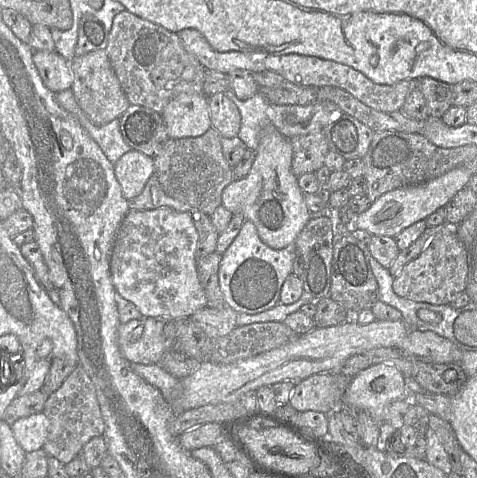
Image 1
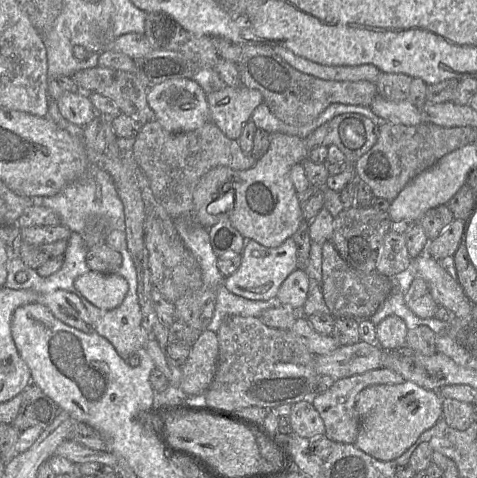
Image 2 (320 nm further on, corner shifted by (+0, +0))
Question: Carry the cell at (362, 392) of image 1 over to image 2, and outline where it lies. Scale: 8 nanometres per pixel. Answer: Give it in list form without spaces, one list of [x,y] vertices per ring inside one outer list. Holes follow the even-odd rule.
[[[405,380],[395,385],[372,385],[357,396],[356,411],[360,417],[360,429],[354,445],[366,454],[381,460],[393,461],[407,451],[426,430],[442,418],[442,397],[434,390],[428,390]]]

